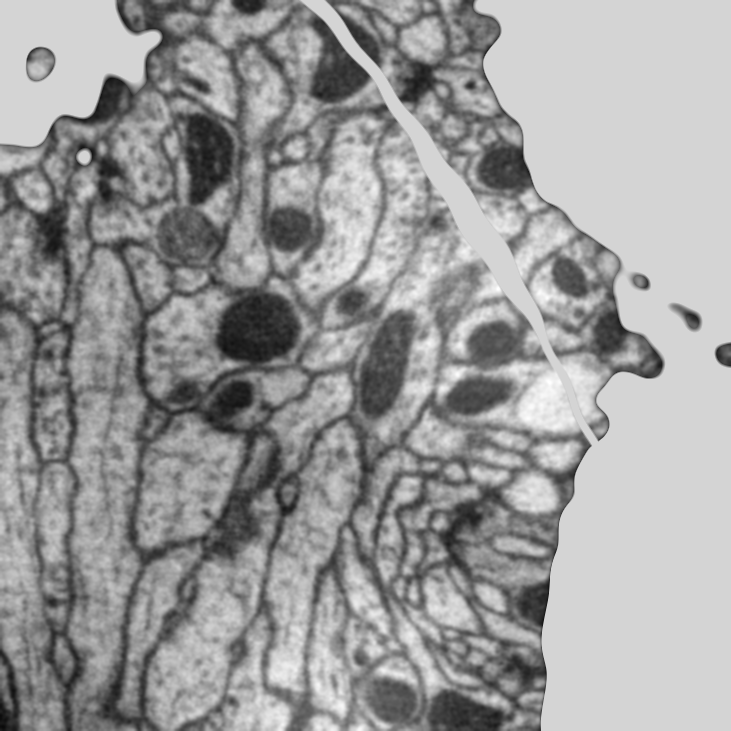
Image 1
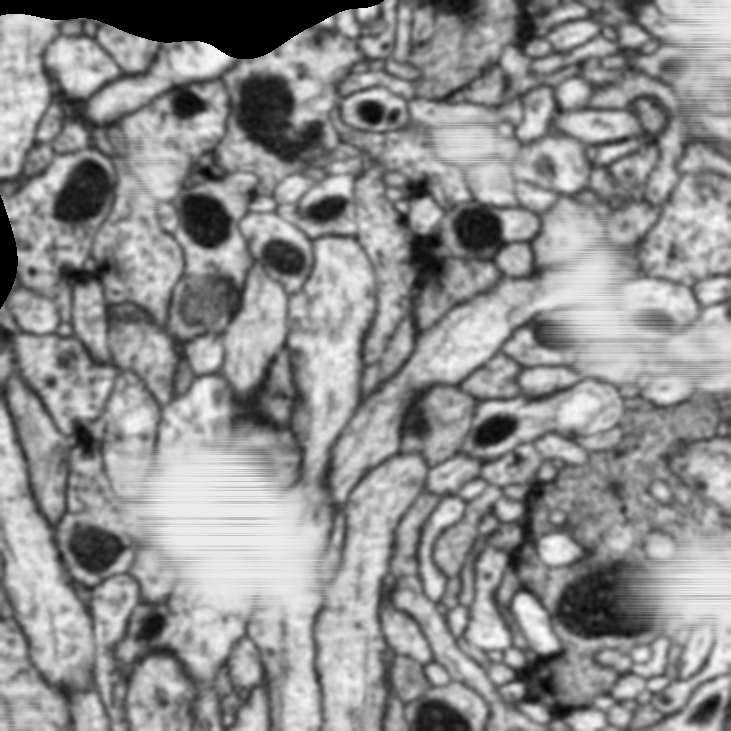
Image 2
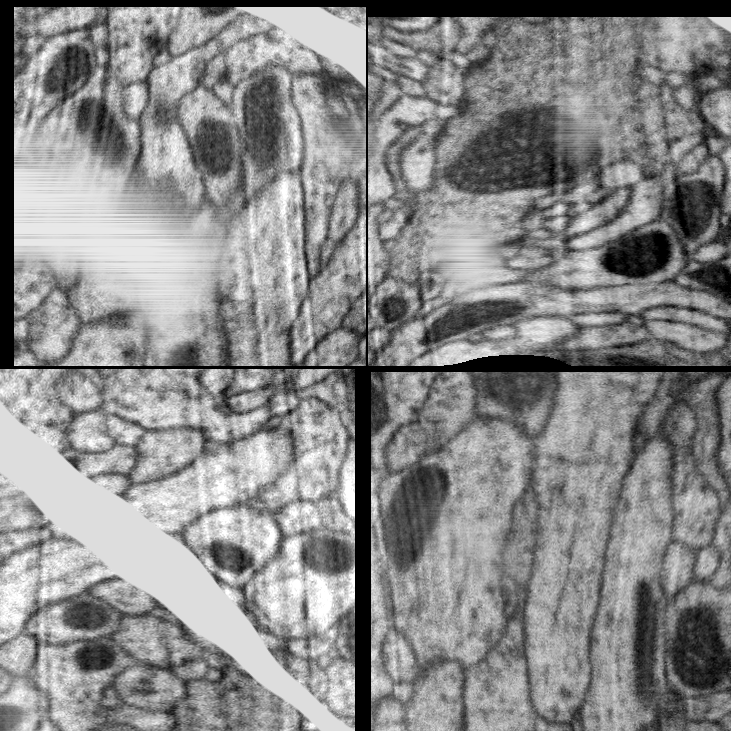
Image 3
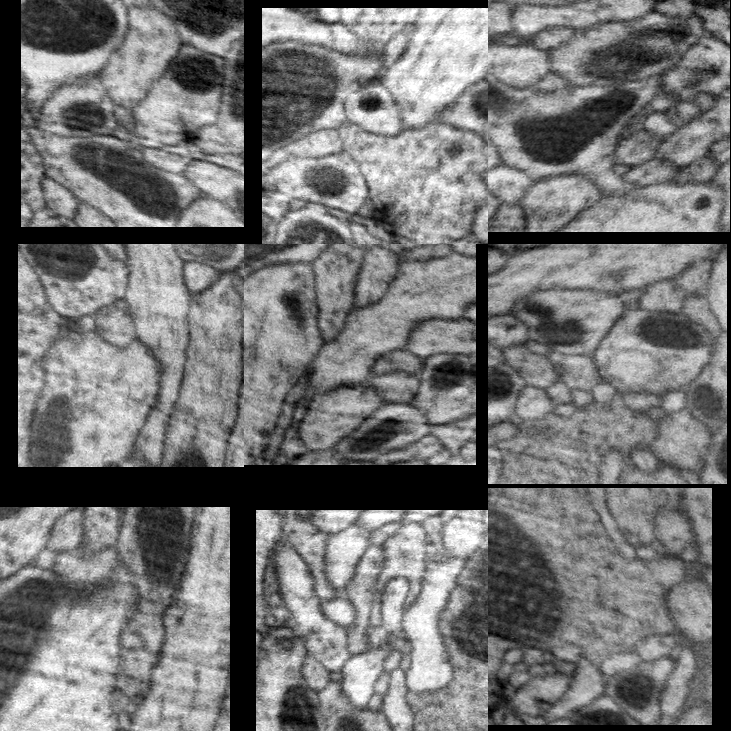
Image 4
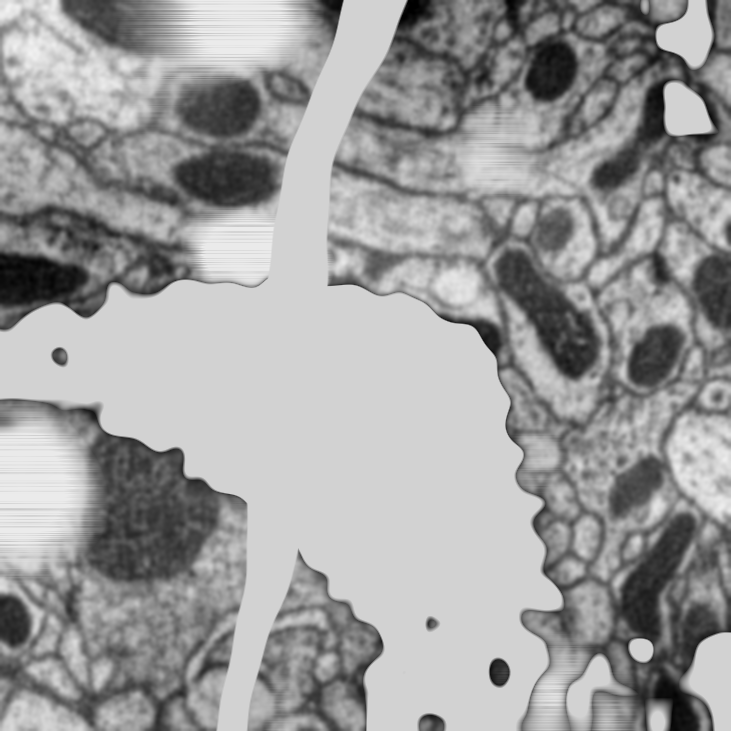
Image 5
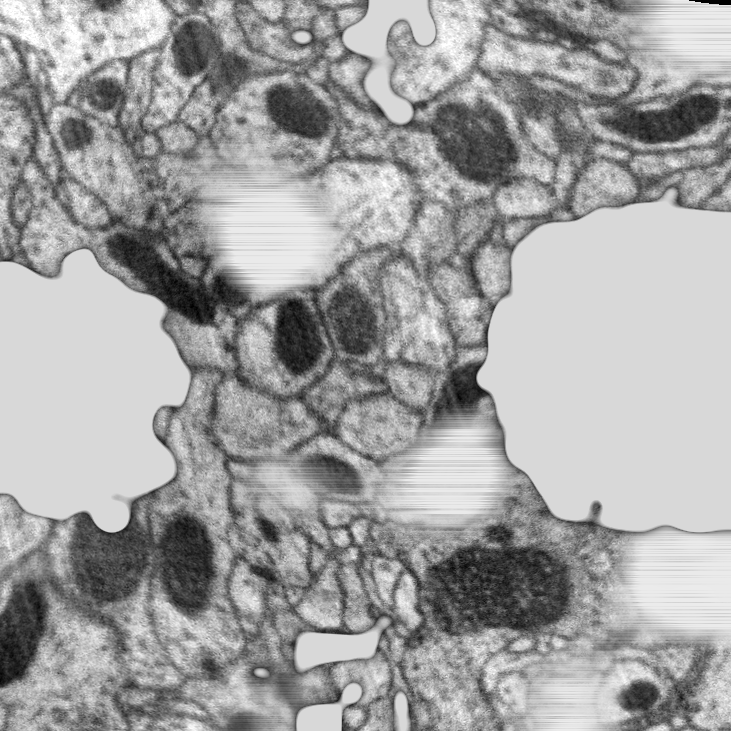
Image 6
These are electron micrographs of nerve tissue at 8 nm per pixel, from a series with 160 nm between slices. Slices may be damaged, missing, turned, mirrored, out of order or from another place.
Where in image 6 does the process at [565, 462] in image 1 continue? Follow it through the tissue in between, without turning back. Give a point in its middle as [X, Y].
[472, 402]

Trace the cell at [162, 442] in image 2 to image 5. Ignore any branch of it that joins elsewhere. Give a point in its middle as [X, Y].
[385, 79]

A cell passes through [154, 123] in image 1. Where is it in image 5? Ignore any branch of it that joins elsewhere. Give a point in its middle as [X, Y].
[225, 105]

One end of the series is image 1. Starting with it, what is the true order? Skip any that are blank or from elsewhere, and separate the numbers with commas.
1, 2, 3, 4, 5, 6

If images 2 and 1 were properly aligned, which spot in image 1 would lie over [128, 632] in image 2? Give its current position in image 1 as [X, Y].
[67, 522]

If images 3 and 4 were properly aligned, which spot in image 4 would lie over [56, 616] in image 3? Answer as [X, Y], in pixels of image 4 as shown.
[458, 335]

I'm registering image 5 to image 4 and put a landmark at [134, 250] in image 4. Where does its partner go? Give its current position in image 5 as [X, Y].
[552, 147]

